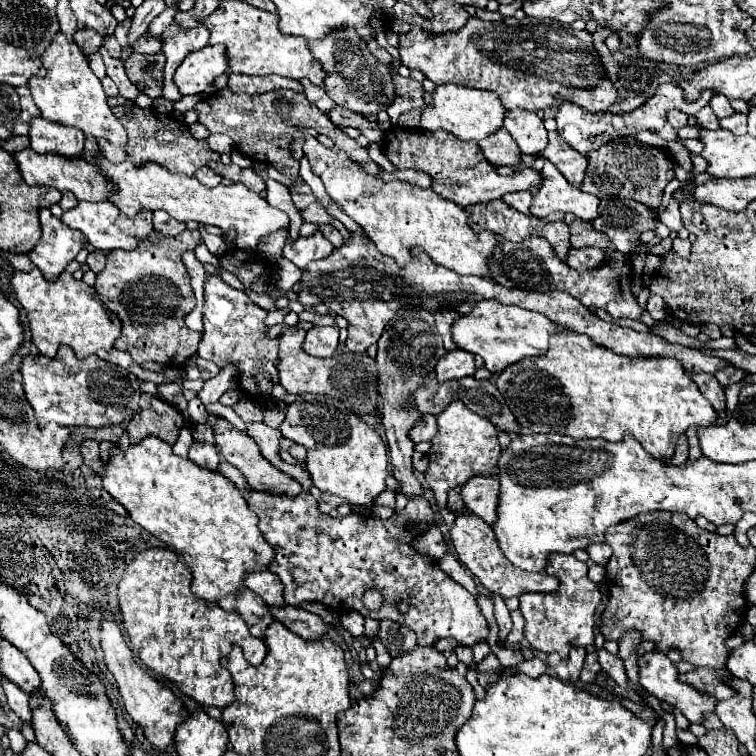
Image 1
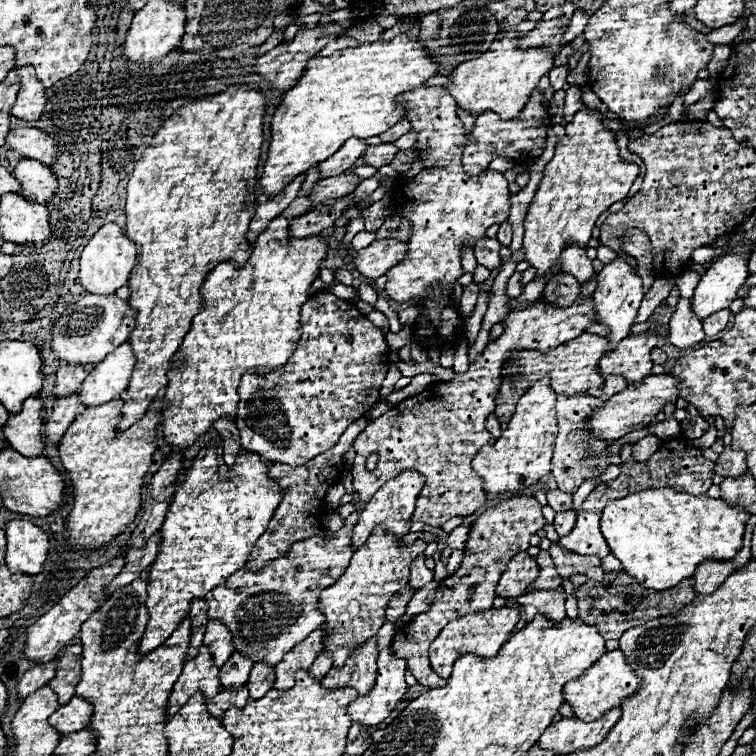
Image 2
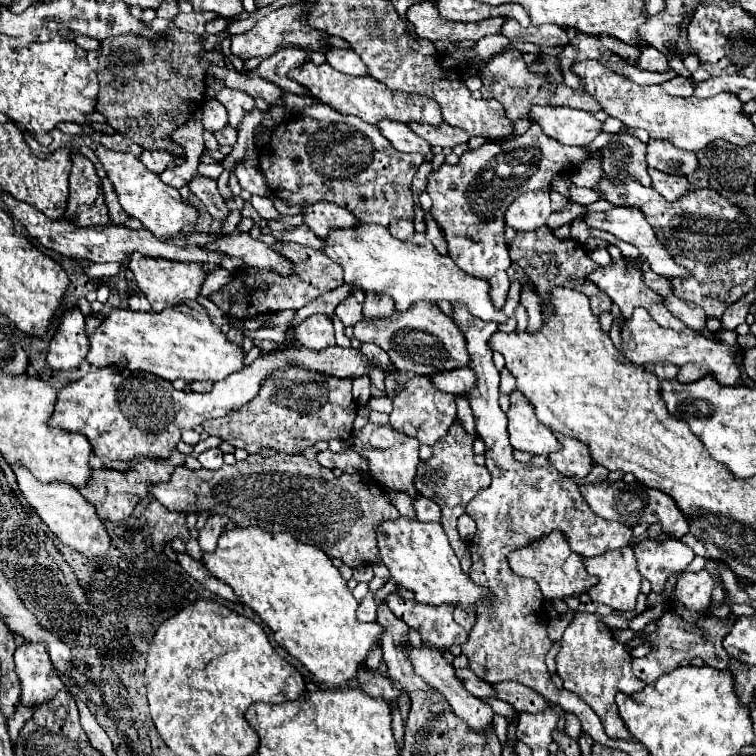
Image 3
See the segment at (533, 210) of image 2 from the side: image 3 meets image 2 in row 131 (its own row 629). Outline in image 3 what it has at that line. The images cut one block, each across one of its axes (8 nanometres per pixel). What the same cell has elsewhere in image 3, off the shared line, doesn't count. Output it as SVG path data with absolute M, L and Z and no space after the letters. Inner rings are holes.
M576 616L572 624L566 628L562 636L562 648L556 656L556 672L564 680L564 688L588 702L588 706L600 716L606 734L612 740L632 740L624 726L624 720L618 714L614 702L616 692L634 694L646 686L640 678L632 674L630 662L632 656L628 654L628 650L612 638L612 630L606 628L598 620L598 616Z

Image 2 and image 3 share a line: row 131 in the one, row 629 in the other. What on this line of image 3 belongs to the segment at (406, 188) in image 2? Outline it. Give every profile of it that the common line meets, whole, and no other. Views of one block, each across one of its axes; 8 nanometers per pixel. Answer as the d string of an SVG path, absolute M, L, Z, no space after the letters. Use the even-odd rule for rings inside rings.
M390 594L386 604L396 618L420 632L428 648L444 652L454 644L464 644L468 638L468 632L454 622L452 606L422 606L414 600L402 600L396 594Z

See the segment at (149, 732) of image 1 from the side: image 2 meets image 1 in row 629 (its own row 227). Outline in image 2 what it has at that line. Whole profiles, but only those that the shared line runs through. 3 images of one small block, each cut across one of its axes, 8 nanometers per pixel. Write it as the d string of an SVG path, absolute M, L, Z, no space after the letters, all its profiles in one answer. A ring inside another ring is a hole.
M108 222L104 224L86 244L86 248L80 254L80 284L90 294L114 294L118 288L126 286L128 276L136 264L136 246L132 240L126 240L126 234L116 224Z

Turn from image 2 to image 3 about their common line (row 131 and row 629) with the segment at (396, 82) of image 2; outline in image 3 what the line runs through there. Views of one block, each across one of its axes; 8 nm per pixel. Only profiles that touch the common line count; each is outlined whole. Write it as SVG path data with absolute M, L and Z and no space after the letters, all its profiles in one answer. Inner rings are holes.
M254 526L224 530L218 540L216 552L204 554L204 566L210 570L210 574L232 586L238 600L250 606L270 626L270 630L274 632L274 640L328 686L342 688L348 686L348 682L354 682L358 668L362 668L368 654L376 646L380 646L386 632L378 622L368 624L356 618L358 602L326 552L300 542L292 534L272 534Z

